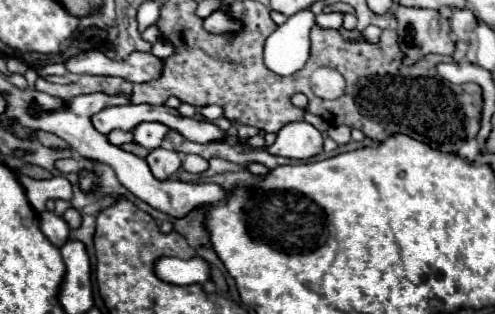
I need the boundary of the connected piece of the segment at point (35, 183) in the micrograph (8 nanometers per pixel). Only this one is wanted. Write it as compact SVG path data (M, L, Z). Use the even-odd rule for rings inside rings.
M18 173L18 181L28 191L28 201L36 213L44 211L44 203L48 199L72 199L72 185L64 177L52 177L52 179L32 179L22 173Z

